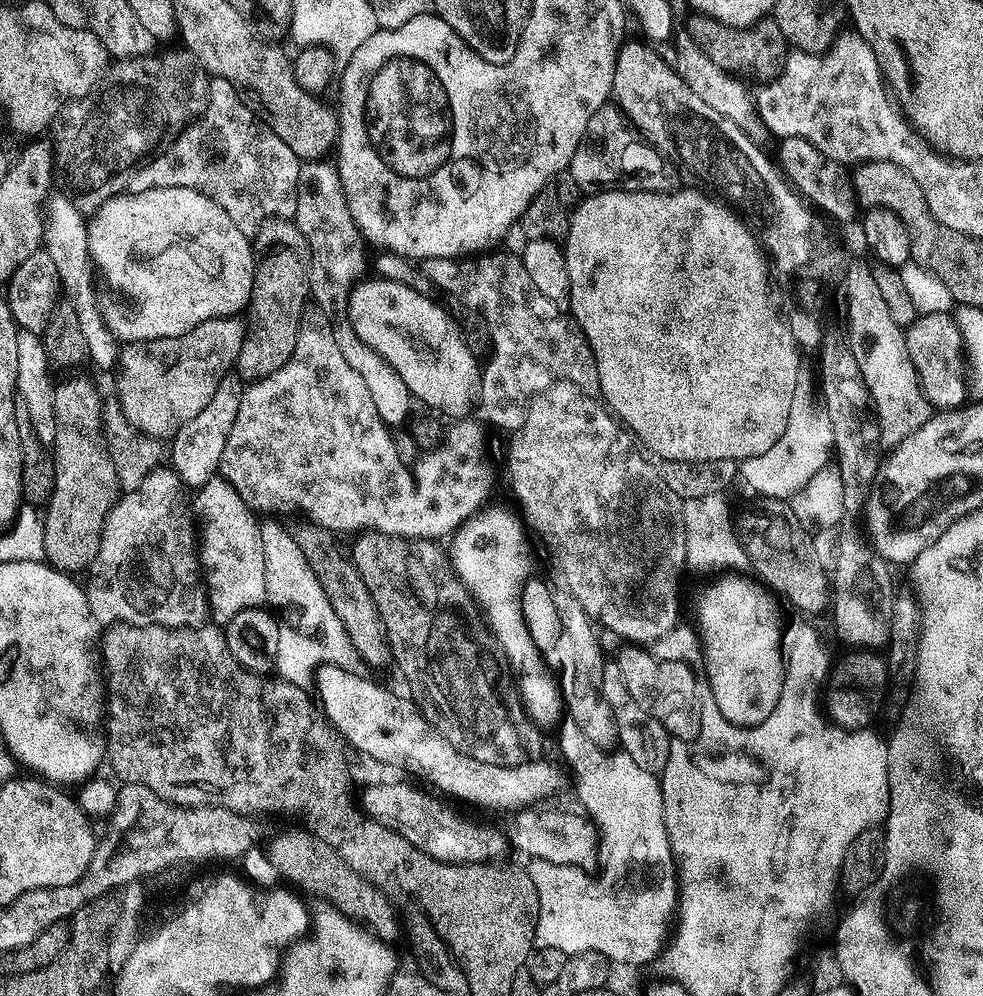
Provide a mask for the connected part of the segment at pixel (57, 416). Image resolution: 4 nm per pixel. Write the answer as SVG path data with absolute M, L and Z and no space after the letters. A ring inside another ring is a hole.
M64 380L55 385L52 389L54 394L54 422L56 423L56 433L54 434L54 442L50 446L52 461L54 462L54 490L52 497L49 498L46 507L42 512L44 521L44 560L51 564L53 568L57 568L60 572L69 574L84 574L92 567L94 558L98 554L98 546L100 545L100 535L104 529L104 523L108 517L109 510L118 499L118 493L121 491L118 478L114 474L114 462L110 462L110 454L104 445L104 434L100 431L100 417L102 415L102 396L96 393L96 388L88 380Z

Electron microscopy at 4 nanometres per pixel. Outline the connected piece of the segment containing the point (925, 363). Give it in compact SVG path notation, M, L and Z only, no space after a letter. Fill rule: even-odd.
M947 312L938 314L917 315L911 324L904 328L906 338L906 350L910 350L910 362L914 362L914 370L920 379L920 385L924 388L924 396L929 404L936 410L947 410L959 407L962 403L962 380L960 378L960 364L962 368L962 345L960 343L960 331L956 321Z

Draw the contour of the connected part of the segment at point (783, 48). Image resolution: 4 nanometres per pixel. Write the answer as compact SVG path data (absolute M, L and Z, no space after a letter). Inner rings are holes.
M699 14L691 18L693 20L686 24L686 31L694 43L708 55L710 62L714 62L714 66L722 66L722 70L731 72L737 78L760 80L759 82L770 81L784 71L784 59L789 54L790 45L782 30L778 30L775 18L765 18L748 28L731 28Z

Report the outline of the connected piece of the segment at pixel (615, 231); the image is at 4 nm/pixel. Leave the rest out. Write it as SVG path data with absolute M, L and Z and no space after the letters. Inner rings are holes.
M682 188L671 192L596 190L585 195L572 211L572 221L562 241L566 274L570 274L566 304L572 307L571 319L588 339L594 354L594 362L598 366L599 395L603 403L649 453L652 451L660 460L710 462L730 458L739 462L765 454L782 437L786 422L790 419L790 404L802 367L802 352L792 337L787 319L783 315L780 317L772 301L774 272L756 233L727 203L713 198L707 191L695 192L692 188Z

